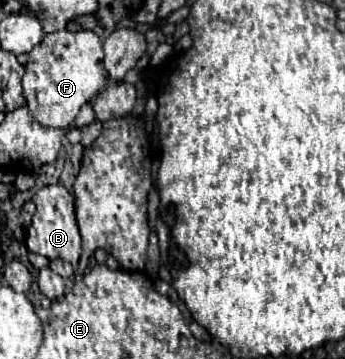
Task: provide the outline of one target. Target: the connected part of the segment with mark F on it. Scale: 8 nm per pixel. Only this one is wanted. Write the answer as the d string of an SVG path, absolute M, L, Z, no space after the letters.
M55 31L51 35L45 37L45 41L41 45L37 45L31 53L29 53L29 63L25 65L25 77L23 77L23 91L25 91L25 99L27 99L27 107L31 111L31 115L35 117L35 121L39 121L45 127L69 127L81 105L93 101L93 97L107 85L107 71L103 67L103 47L101 47L101 39L93 33L93 31Z

